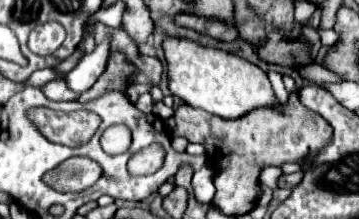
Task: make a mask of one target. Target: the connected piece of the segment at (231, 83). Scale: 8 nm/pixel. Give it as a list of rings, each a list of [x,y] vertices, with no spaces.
[[[163,38],[163,52],[167,60],[167,78],[171,94],[179,96],[185,104],[211,112],[223,118],[245,116],[261,106],[277,106],[279,100],[267,80],[267,74],[249,60],[231,52],[203,46],[187,38]]]

